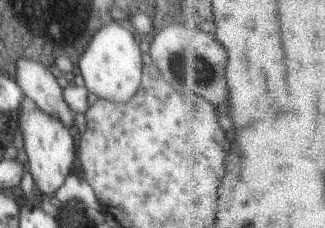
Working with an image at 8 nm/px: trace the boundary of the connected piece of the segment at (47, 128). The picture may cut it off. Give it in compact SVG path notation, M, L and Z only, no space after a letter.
M30 104L22 106L20 110L17 117L17 129L23 137L23 150L27 155L25 161L29 165L35 187L45 198L49 198L55 195L57 189L65 183L65 179L71 173L71 167L77 157L75 139L69 128L65 127L56 116L49 115Z

